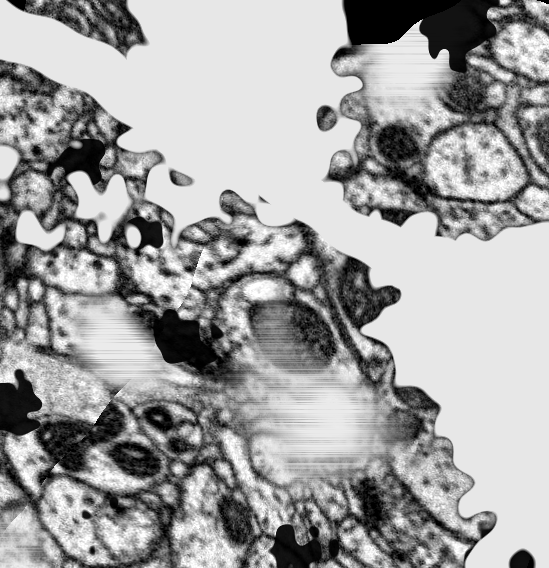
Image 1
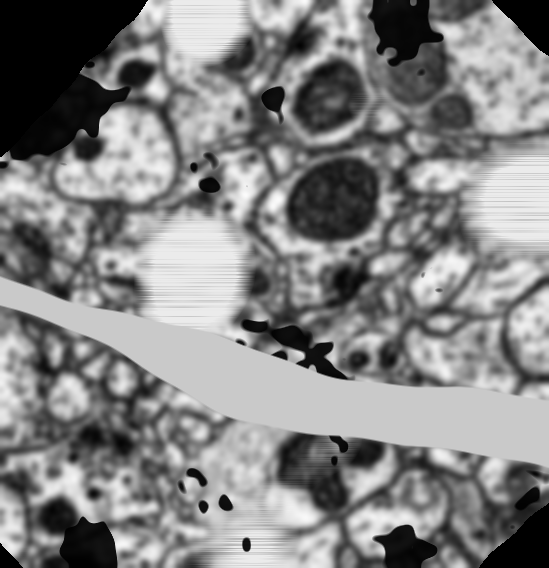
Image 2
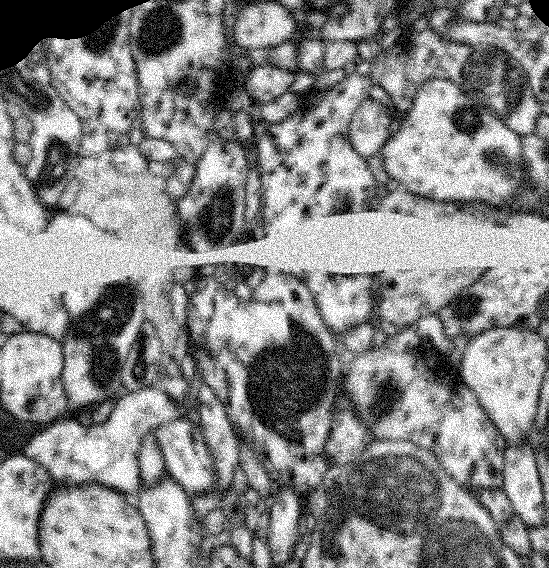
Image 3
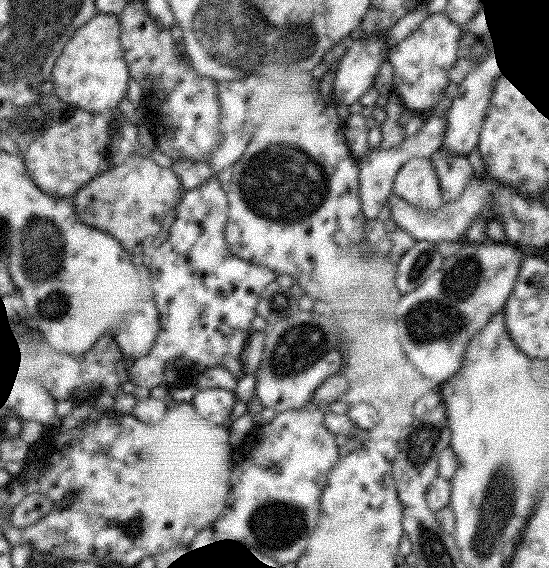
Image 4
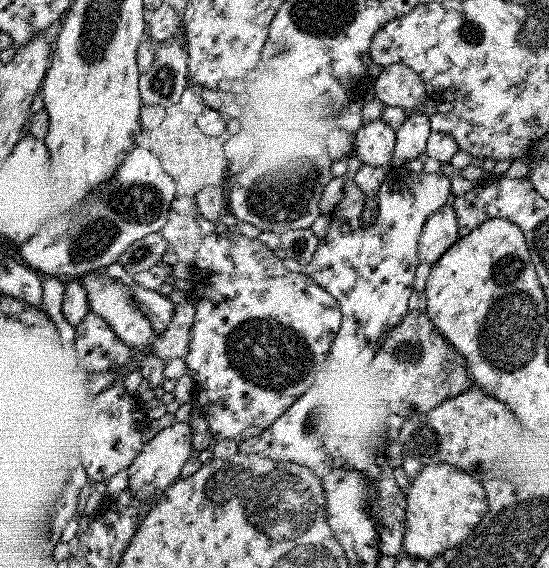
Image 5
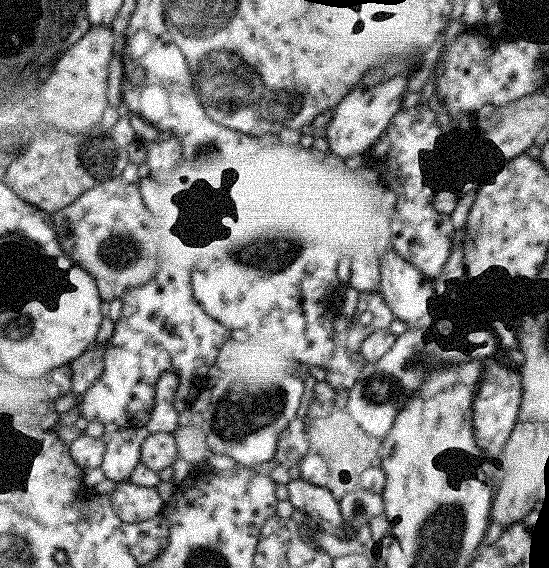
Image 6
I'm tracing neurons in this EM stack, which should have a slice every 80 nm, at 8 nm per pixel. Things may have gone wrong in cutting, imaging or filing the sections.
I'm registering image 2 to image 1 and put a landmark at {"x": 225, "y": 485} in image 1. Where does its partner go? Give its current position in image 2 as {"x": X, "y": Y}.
{"x": 442, "y": 335}

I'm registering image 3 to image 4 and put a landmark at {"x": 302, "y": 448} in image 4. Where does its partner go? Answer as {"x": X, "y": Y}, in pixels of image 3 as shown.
{"x": 170, "y": 113}

